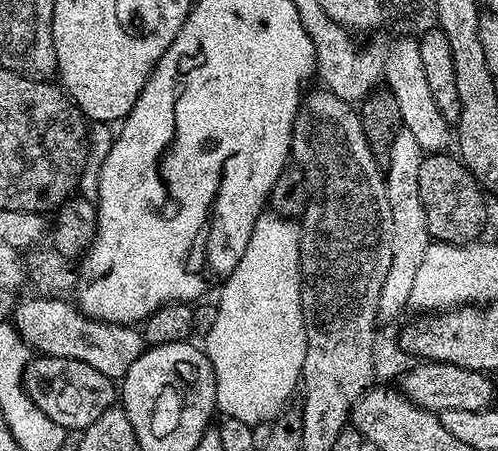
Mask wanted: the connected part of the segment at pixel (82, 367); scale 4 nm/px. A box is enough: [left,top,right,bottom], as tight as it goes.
[25,355,116,430]

